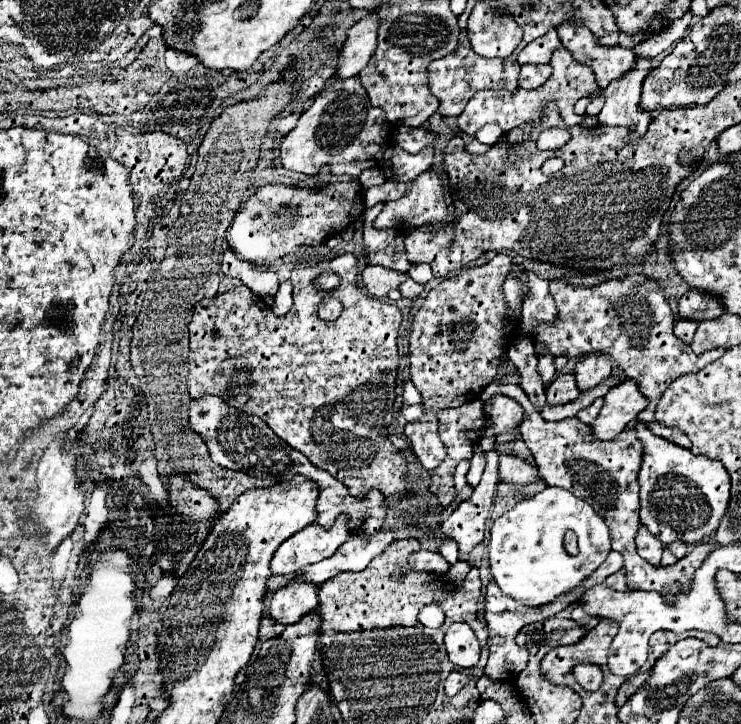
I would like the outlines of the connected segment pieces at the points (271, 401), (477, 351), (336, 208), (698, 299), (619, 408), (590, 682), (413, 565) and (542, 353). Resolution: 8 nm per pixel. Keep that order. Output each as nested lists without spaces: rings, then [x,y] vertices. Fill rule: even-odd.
[[[341,254],[341,256],[335,256],[335,258],[329,258],[329,260],[321,260],[321,262],[307,262],[307,264],[297,264],[291,272],[291,282],[293,282],[293,294],[301,294],[301,298],[293,298],[293,306],[291,310],[285,314],[285,316],[277,316],[273,314],[273,310],[257,296],[253,294],[247,286],[237,286],[225,294],[217,294],[213,298],[203,298],[201,302],[195,304],[195,310],[193,310],[193,326],[191,326],[191,334],[189,334],[189,340],[191,340],[191,352],[189,352],[189,376],[187,376],[187,386],[189,386],[189,394],[193,398],[201,398],[205,394],[213,394],[213,396],[219,396],[223,398],[227,404],[231,404],[233,408],[239,408],[241,412],[245,414],[255,414],[259,416],[281,440],[285,440],[291,448],[303,452],[311,464],[315,464],[317,468],[323,468],[327,470],[333,478],[341,480],[349,494],[351,496],[365,496],[365,492],[369,488],[379,488],[383,492],[385,498],[391,498],[395,500],[397,496],[403,496],[407,492],[407,484],[405,484],[405,472],[407,472],[407,466],[405,466],[405,458],[403,454],[399,454],[393,444],[389,442],[387,438],[387,428],[389,424],[393,422],[393,398],[395,398],[395,378],[397,378],[397,366],[399,366],[399,354],[397,354],[397,332],[399,332],[399,326],[403,322],[403,312],[393,306],[393,304],[385,304],[373,296],[369,296],[365,290],[361,290],[357,286],[357,258],[353,254]],[[325,270],[331,270],[331,272],[337,272],[341,276],[341,286],[333,292],[319,292],[313,288],[313,278]],[[325,296],[349,296],[349,308],[343,308],[341,316],[337,320],[321,320],[317,310],[319,310],[319,304],[322,302]]]
[[[497,254],[483,266],[463,270],[433,288],[413,318],[409,344],[410,376],[423,396],[427,414],[417,422],[409,422],[405,434],[411,440],[415,456],[427,470],[437,468],[447,452],[439,438],[435,412],[477,400],[483,388],[491,384],[499,372],[499,364],[507,352],[503,340],[515,334],[515,324],[505,314],[507,302],[501,292],[509,270],[509,254]],[[451,334],[457,338],[451,338]]]
[[[331,182],[323,190],[309,192],[309,198],[307,188],[301,188],[297,194],[291,186],[263,186],[235,214],[225,238],[239,258],[269,266],[285,254],[299,254],[305,248],[321,246],[327,238],[341,234],[349,224],[357,222],[361,212],[361,186],[357,182]]]
[[[689,290],[679,300],[679,318],[683,320],[705,320],[705,318],[717,318],[723,314],[723,308],[719,308],[719,300],[711,300],[711,296],[703,296],[703,292]]]
[[[623,380],[605,394],[605,404],[591,424],[591,436],[597,440],[613,440],[645,408],[647,398],[635,388],[635,382]]]
[[[581,664],[575,668],[575,680],[583,686],[583,690],[599,690],[603,682],[603,672],[599,666]]]
[[[417,550],[409,556],[409,568],[411,570],[423,570],[433,574],[445,574],[449,570],[449,564],[443,560],[441,554],[429,552],[429,550]]]
[[[537,348],[537,356],[539,356],[539,364],[537,364],[537,372],[543,380],[545,386],[549,386],[555,378],[555,368],[553,368],[553,356],[547,352],[547,348]]]

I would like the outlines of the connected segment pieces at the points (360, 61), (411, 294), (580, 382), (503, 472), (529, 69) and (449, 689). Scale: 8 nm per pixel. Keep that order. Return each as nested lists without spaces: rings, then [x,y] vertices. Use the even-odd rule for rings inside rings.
[[[369,12],[353,28],[349,28],[347,40],[343,42],[341,48],[339,68],[335,72],[339,78],[357,76],[369,64],[377,48],[377,28],[379,28],[379,16],[375,12]]]
[[[407,278],[407,280],[399,286],[399,290],[401,290],[401,294],[403,294],[405,298],[415,298],[415,296],[419,296],[419,294],[423,292],[423,288],[425,288],[425,286],[413,282],[411,278]]]
[[[585,358],[577,362],[575,366],[575,376],[577,376],[577,386],[579,390],[591,390],[603,380],[611,378],[613,374],[613,364],[607,358]]]
[[[499,452],[499,482],[505,484],[535,484],[543,482],[539,476],[539,466],[521,458],[517,454]]]
[[[523,64],[519,74],[519,86],[537,88],[545,82],[545,76],[551,72],[549,64]]]
[[[451,672],[445,680],[445,694],[447,696],[455,696],[469,680],[473,680],[473,676],[469,674],[461,674],[461,672]]]

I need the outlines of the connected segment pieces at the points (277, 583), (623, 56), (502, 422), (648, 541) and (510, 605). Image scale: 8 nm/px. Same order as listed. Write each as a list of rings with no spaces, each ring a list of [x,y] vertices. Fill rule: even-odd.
[[[385,528],[377,534],[371,534],[367,538],[363,536],[357,536],[357,534],[351,534],[349,540],[335,552],[335,556],[329,556],[327,560],[321,560],[317,564],[311,564],[307,568],[301,568],[299,572],[295,574],[287,574],[283,578],[279,578],[279,574],[271,576],[269,582],[267,582],[267,588],[269,590],[279,590],[281,586],[289,584],[289,580],[293,576],[303,576],[307,582],[313,582],[313,584],[323,584],[325,580],[341,574],[341,572],[359,572],[359,570],[365,570],[367,564],[383,554],[389,544],[395,540],[395,532]]]
[[[563,22],[557,26],[561,44],[575,54],[579,62],[587,62],[595,76],[599,88],[605,88],[611,80],[623,78],[635,66],[635,52],[623,46],[599,46],[595,36],[575,22]]]
[[[496,394],[491,398],[491,404],[493,404],[491,422],[493,422],[495,434],[505,432],[507,428],[519,426],[523,422],[523,418],[525,418],[523,406],[519,402],[515,402],[513,398],[509,398],[509,396]]]
[[[639,524],[637,536],[635,536],[635,544],[637,544],[637,554],[641,558],[645,558],[653,566],[659,566],[661,552],[663,552],[663,544],[643,524]]]
[[[612,550],[609,556],[607,556],[607,560],[589,578],[583,580],[573,590],[561,594],[555,602],[543,604],[543,606],[527,606],[527,604],[523,604],[519,600],[513,600],[513,598],[505,596],[495,582],[489,582],[487,592],[485,592],[485,620],[487,620],[487,628],[489,628],[489,640],[487,640],[487,644],[489,644],[489,660],[487,660],[487,666],[485,666],[485,674],[491,676],[491,678],[495,678],[495,680],[515,680],[517,674],[527,666],[527,660],[529,660],[527,650],[519,648],[515,644],[515,634],[523,626],[527,626],[531,622],[553,618],[555,614],[559,614],[561,610],[565,610],[569,604],[573,604],[575,600],[579,600],[587,588],[601,584],[609,574],[613,574],[613,572],[617,572],[621,568],[623,568],[623,557],[618,556],[618,553]]]

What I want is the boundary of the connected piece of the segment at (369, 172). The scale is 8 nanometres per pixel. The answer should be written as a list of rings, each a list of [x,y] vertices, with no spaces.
[[[379,167],[369,168],[363,171],[359,176],[359,182],[363,184],[363,188],[371,188],[371,186],[381,186],[386,181],[385,175]]]

